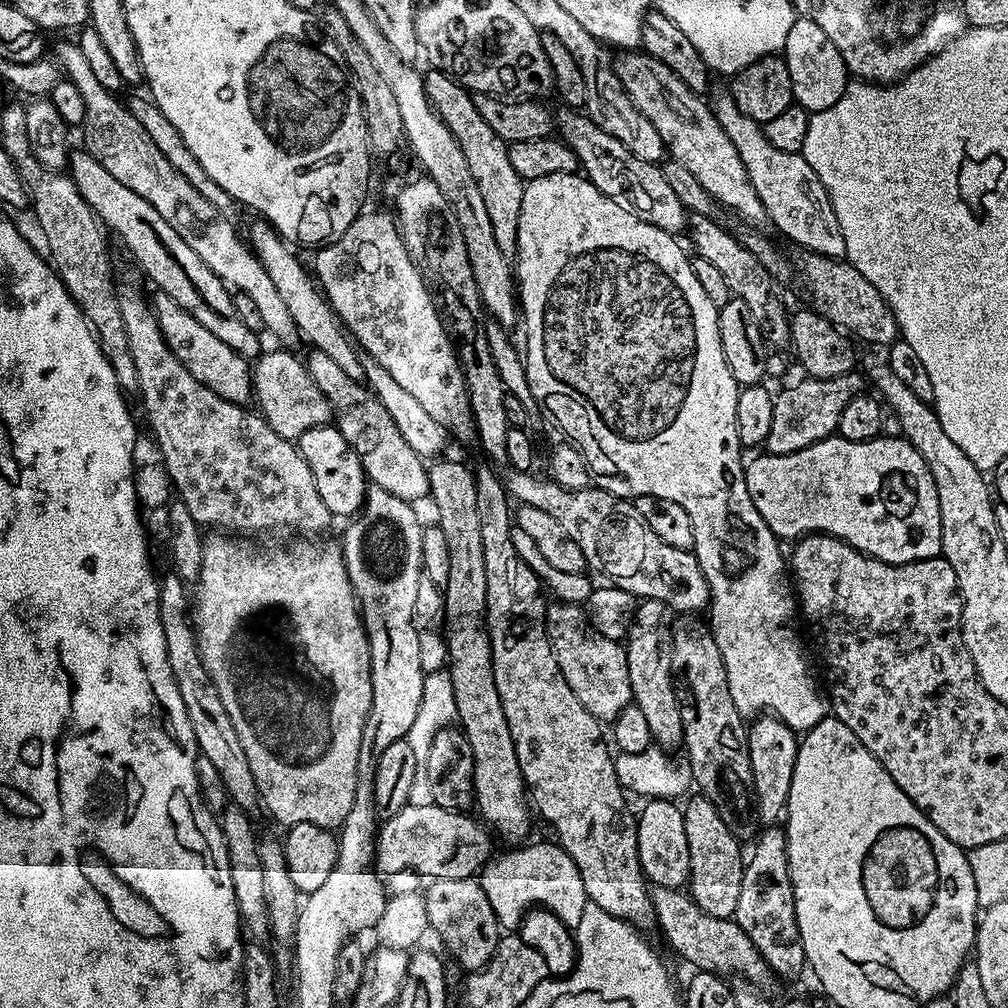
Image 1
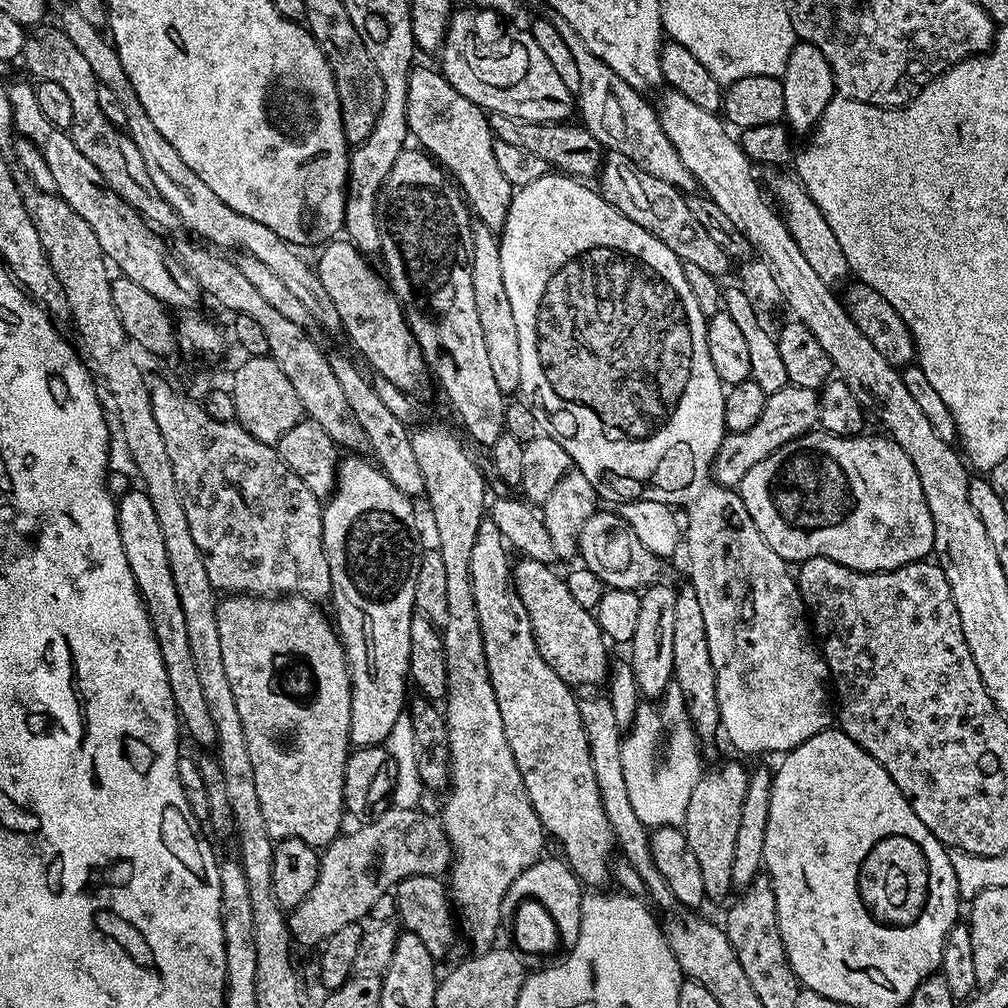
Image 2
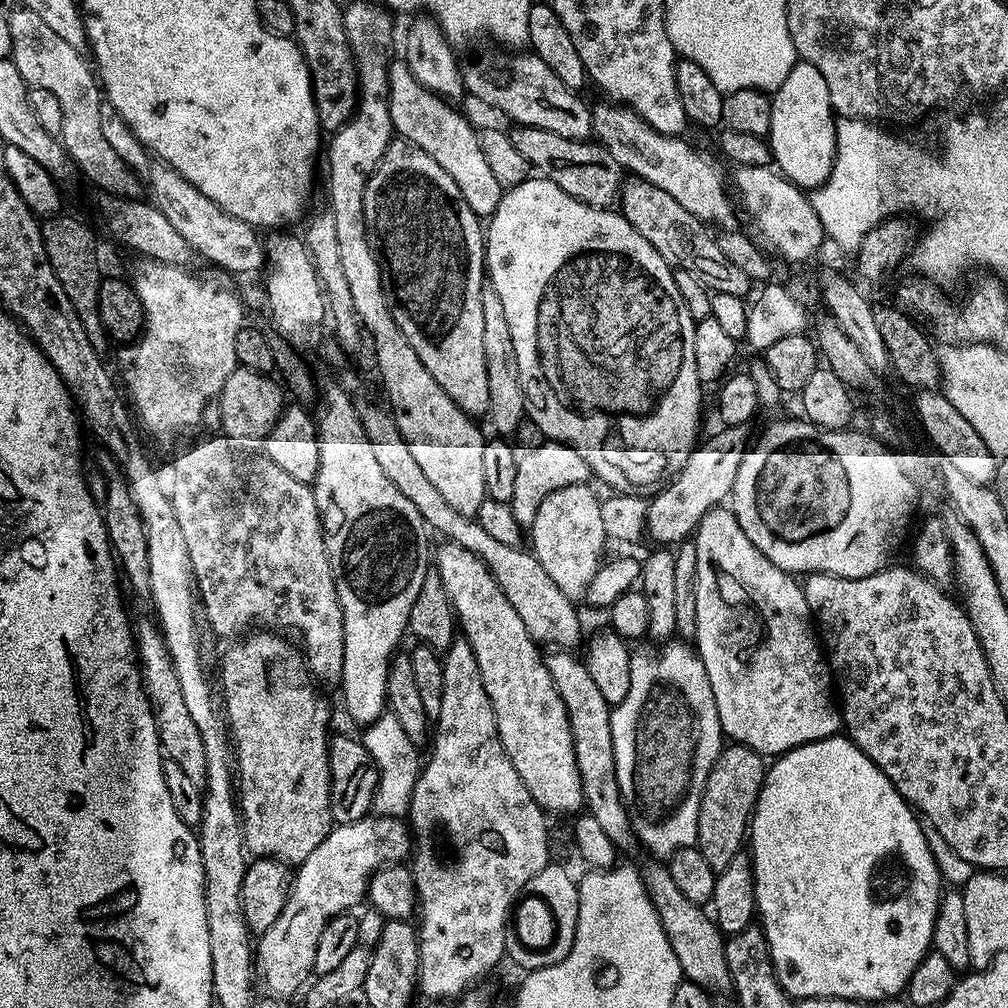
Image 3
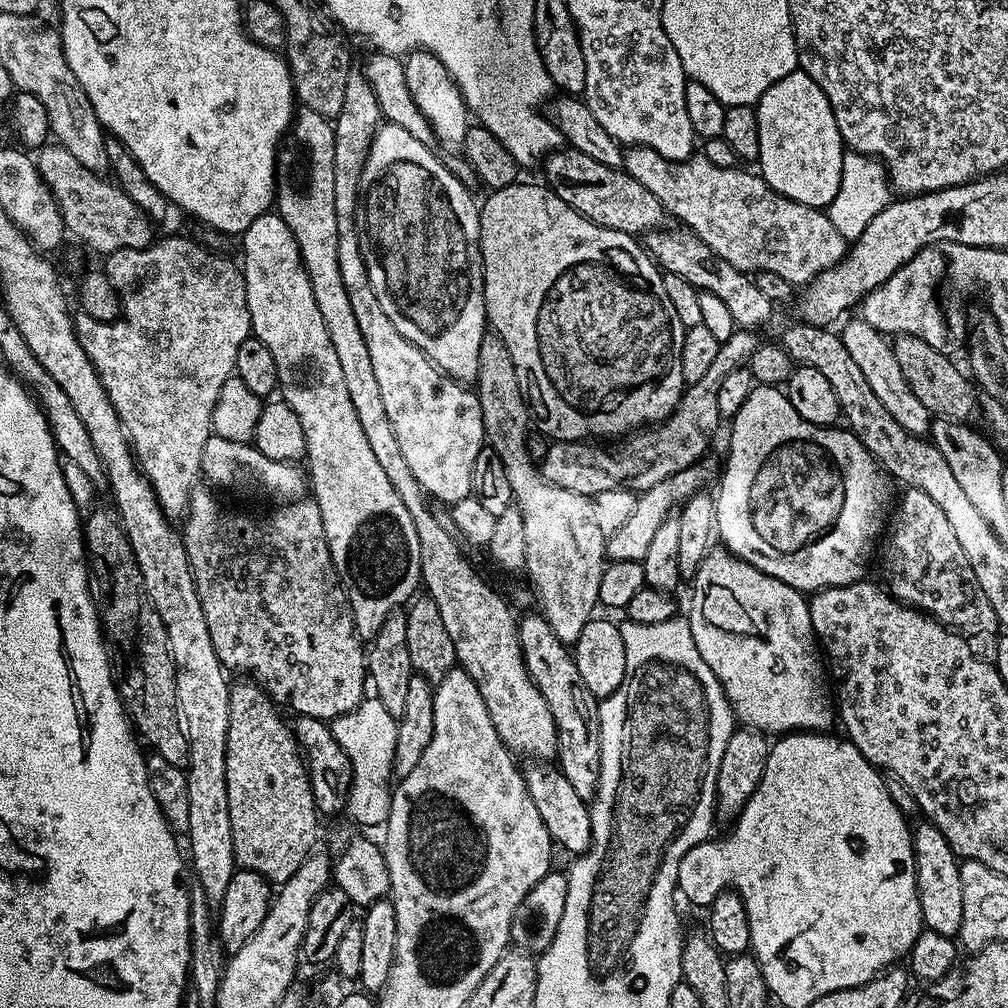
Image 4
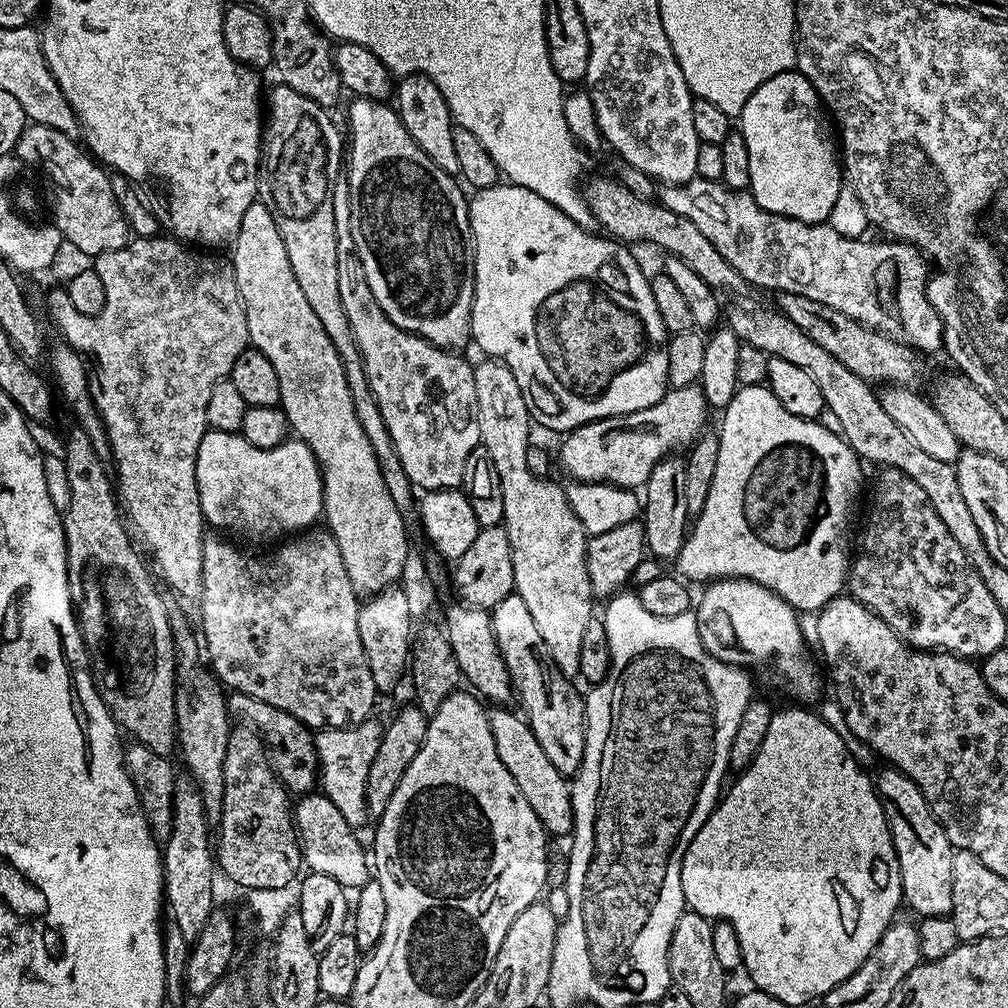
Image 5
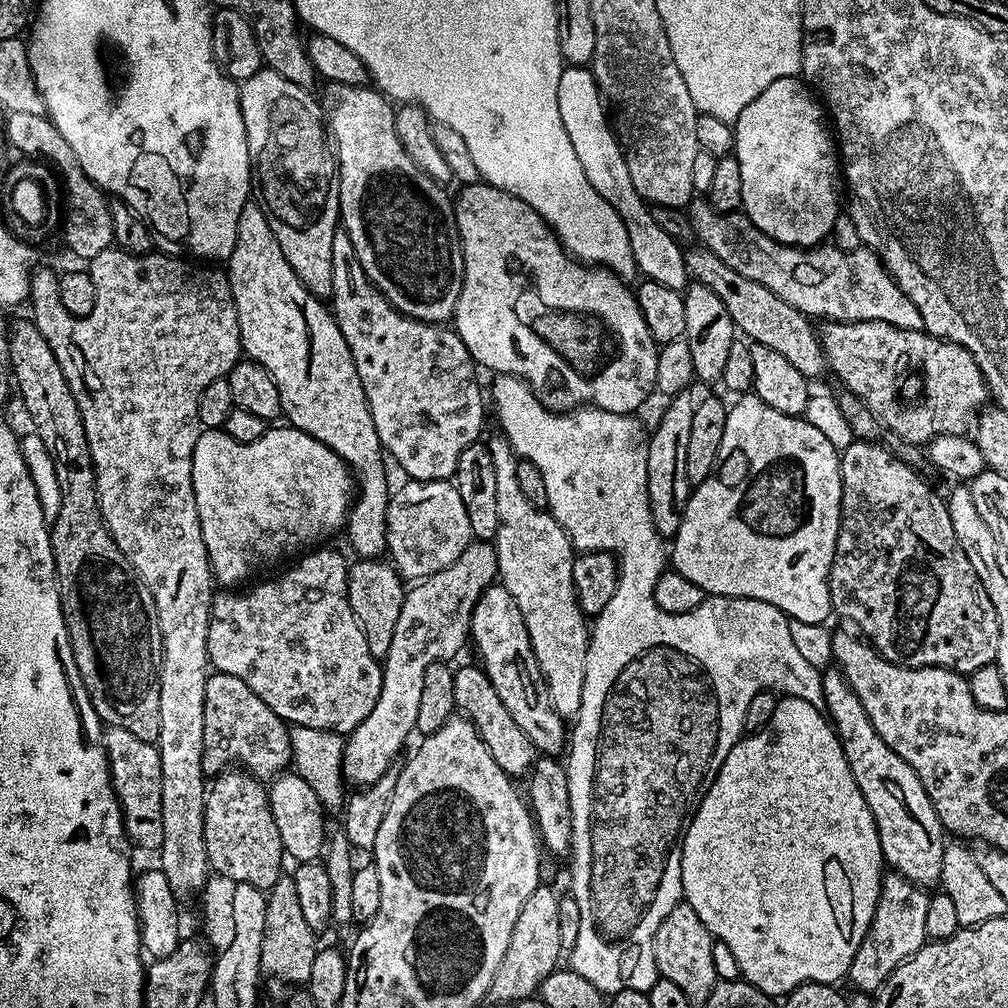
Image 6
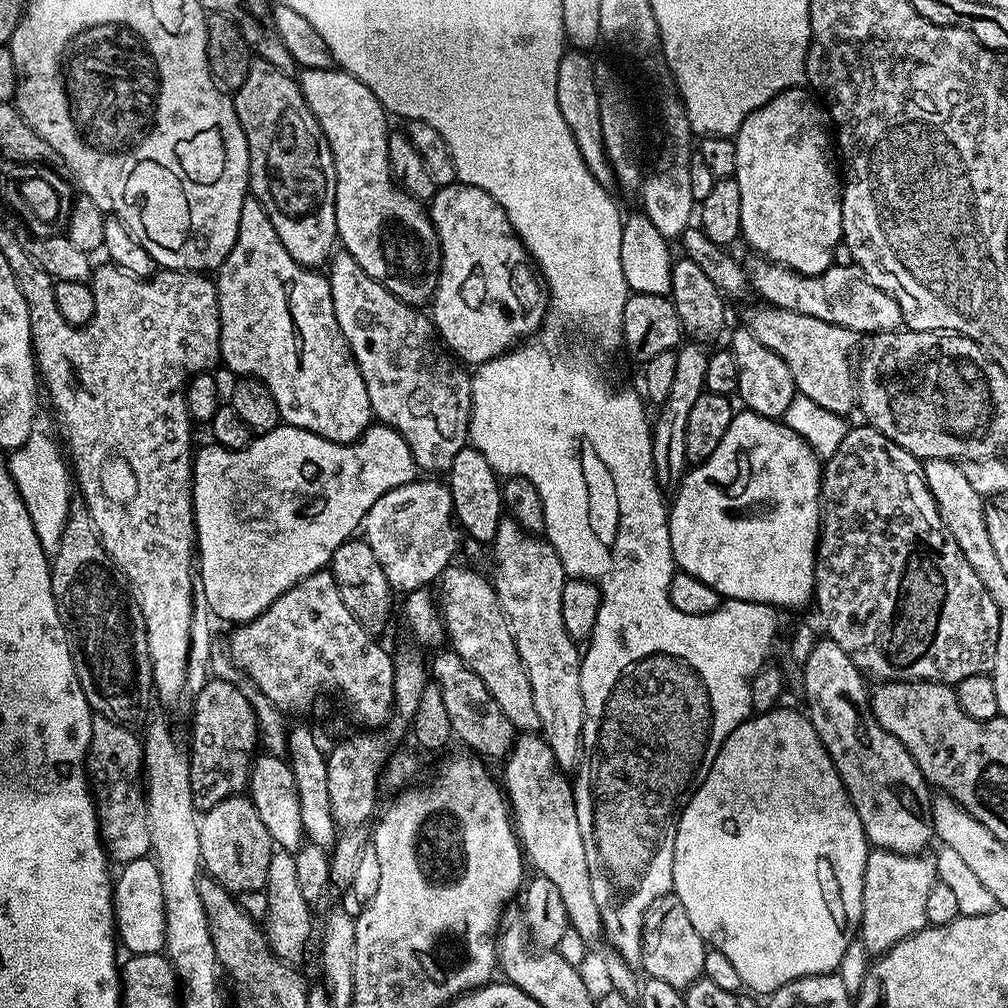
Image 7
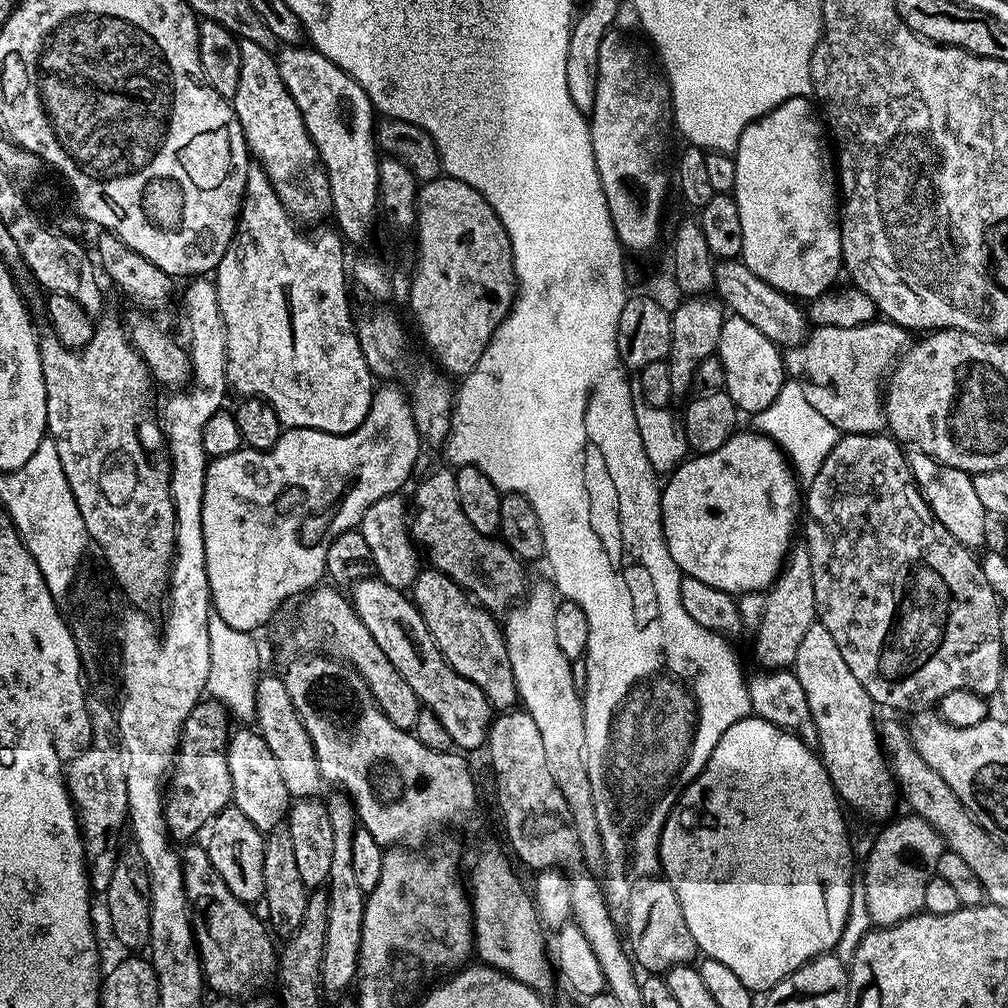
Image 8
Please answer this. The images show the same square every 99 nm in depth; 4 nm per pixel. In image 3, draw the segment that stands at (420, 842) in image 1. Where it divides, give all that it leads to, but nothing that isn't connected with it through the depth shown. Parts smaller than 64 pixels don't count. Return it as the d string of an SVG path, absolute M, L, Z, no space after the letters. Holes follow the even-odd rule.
M369 814L358 822L336 824L328 831L326 838L295 869L292 893L274 926L259 933L254 968L259 979L264 979L269 997L289 998L305 987L304 979L314 972L314 954L318 954L322 930L334 917L351 913L355 904L363 905L373 874L385 866L407 861L413 848L409 825L400 818Z

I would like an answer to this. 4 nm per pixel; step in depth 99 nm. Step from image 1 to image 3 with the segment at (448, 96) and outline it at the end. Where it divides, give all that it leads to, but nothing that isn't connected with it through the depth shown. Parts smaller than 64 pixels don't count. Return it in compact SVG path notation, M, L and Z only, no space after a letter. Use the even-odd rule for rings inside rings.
M396 58L388 65L388 81L390 82L390 120L392 131L401 140L418 146L450 178L454 178L454 186L462 190L462 198L466 198L466 206L474 210L481 218L490 218L498 210L498 202L503 198L506 189L494 178L480 145L480 132L472 129L472 124L443 96L434 94L414 78L403 58Z

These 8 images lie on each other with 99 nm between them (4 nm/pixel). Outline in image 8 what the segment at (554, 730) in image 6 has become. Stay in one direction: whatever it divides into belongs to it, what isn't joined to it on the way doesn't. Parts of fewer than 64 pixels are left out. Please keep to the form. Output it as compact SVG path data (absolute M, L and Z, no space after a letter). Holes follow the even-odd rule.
M431 566L425 567L416 575L410 589L410 599L422 614L448 665L458 674L462 674L462 678L470 678L470 682L474 682L474 686L478 686L478 690L486 694L493 709L511 709L518 700L516 683L514 670L510 670L510 654L506 654L504 633L497 617L475 603L446 574L437 572Z

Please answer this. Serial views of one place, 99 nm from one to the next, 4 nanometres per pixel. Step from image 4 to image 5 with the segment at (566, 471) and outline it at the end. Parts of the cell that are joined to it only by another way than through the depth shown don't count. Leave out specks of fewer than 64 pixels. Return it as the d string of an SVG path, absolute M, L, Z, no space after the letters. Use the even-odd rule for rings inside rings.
M699 383L681 388L669 387L662 399L654 402L654 406L646 406L646 410L594 420L591 424L583 424L567 433L561 439L564 441L560 444L559 467L561 464L572 475L571 479L581 484L612 484L616 488L643 489L650 478L650 472L654 470L654 466L658 466L658 462L695 444L696 439L706 431L707 424L704 423L707 422L708 415L710 409Z

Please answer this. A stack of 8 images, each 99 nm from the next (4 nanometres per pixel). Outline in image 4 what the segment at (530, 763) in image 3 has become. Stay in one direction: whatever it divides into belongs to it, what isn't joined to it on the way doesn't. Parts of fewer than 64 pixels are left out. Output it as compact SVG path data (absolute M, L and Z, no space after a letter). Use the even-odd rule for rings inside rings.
M372 440L370 450L374 450L378 466L382 466L390 486L394 486L394 494L402 498L402 506L406 506L406 510L410 510L410 518L414 518L414 530L418 530L420 579L426 595L438 602L438 614L442 614L450 642L454 642L457 665L474 678L478 694L482 694L482 702L486 702L486 710L490 710L494 730L498 730L509 752L532 756L528 758L536 762L551 761L556 755L558 742L554 716L550 714L550 706L546 706L546 698L542 698L542 690L538 690L526 670L524 655L520 652L517 613L510 604L508 609L507 602L472 569L471 562L464 557L463 550L459 548L461 545L451 531L428 528L429 501L418 478L414 478L410 471L410 465L398 447L398 440Z

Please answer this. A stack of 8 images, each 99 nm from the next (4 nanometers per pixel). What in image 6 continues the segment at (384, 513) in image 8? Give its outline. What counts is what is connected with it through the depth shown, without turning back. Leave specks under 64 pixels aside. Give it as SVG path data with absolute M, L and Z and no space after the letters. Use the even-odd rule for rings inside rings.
M409 479L400 489L393 491L388 497L386 510L386 552L390 563L401 577L408 582L421 582L428 576L446 570L459 555L466 550L474 537L470 530L470 518L466 514L466 505L462 503L462 494L458 494L452 480L413 480Z

